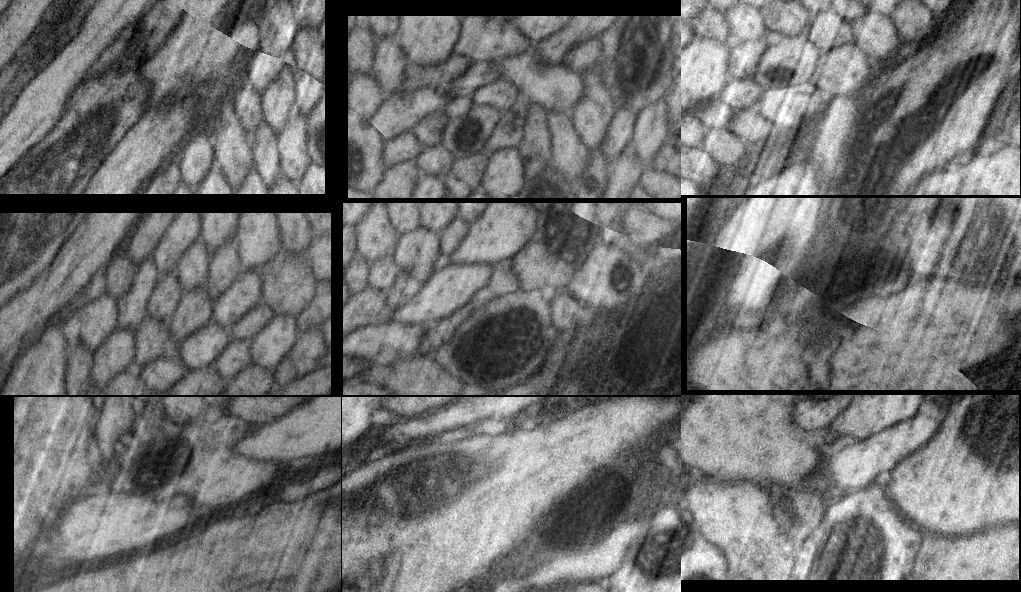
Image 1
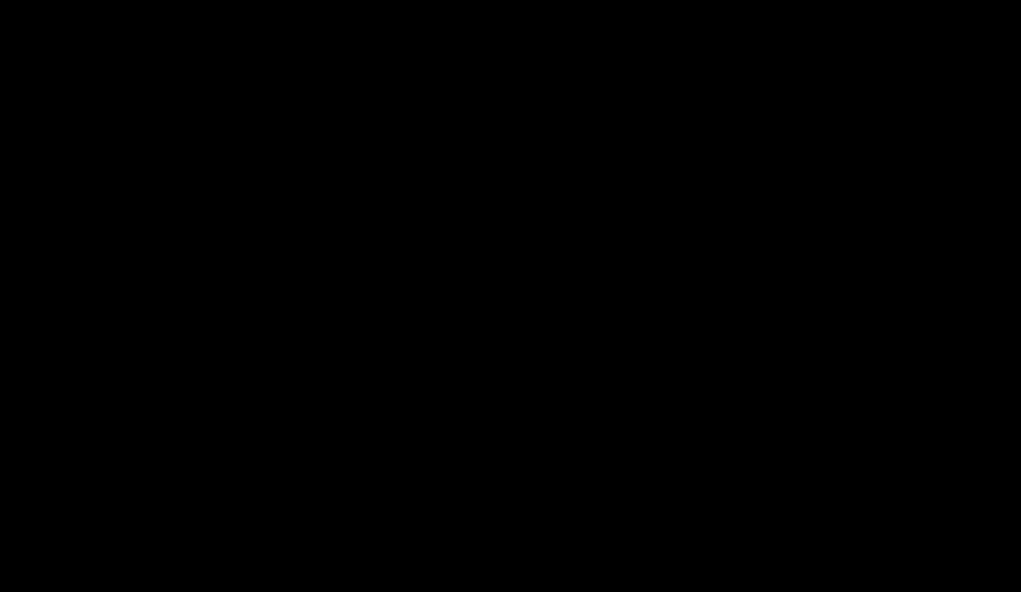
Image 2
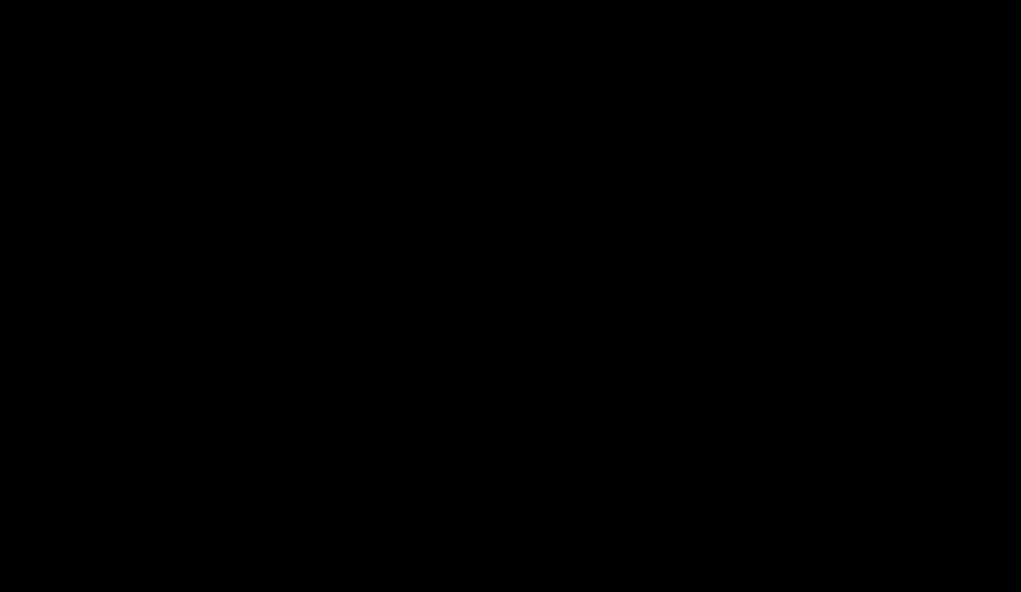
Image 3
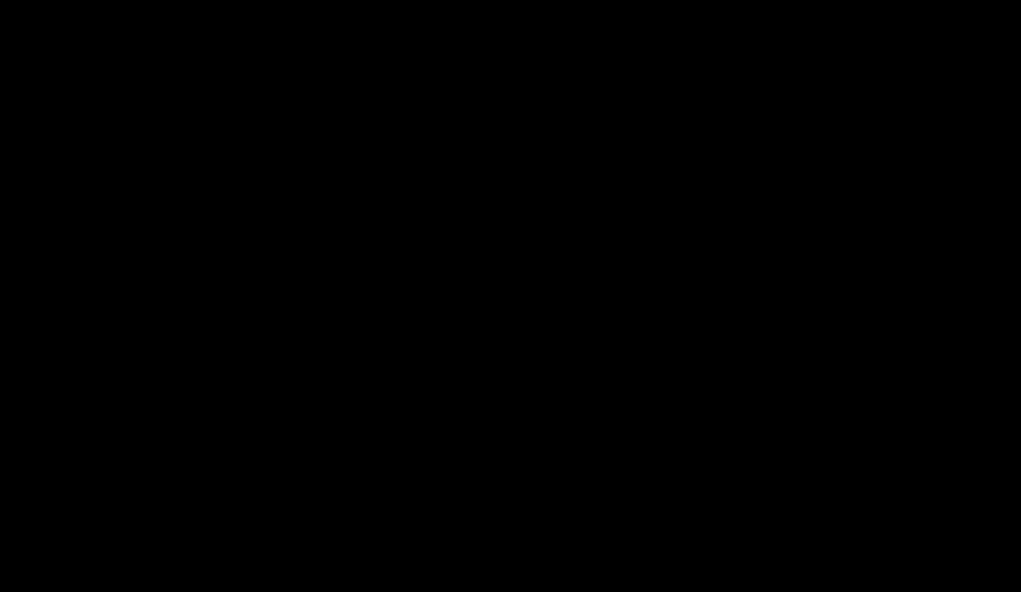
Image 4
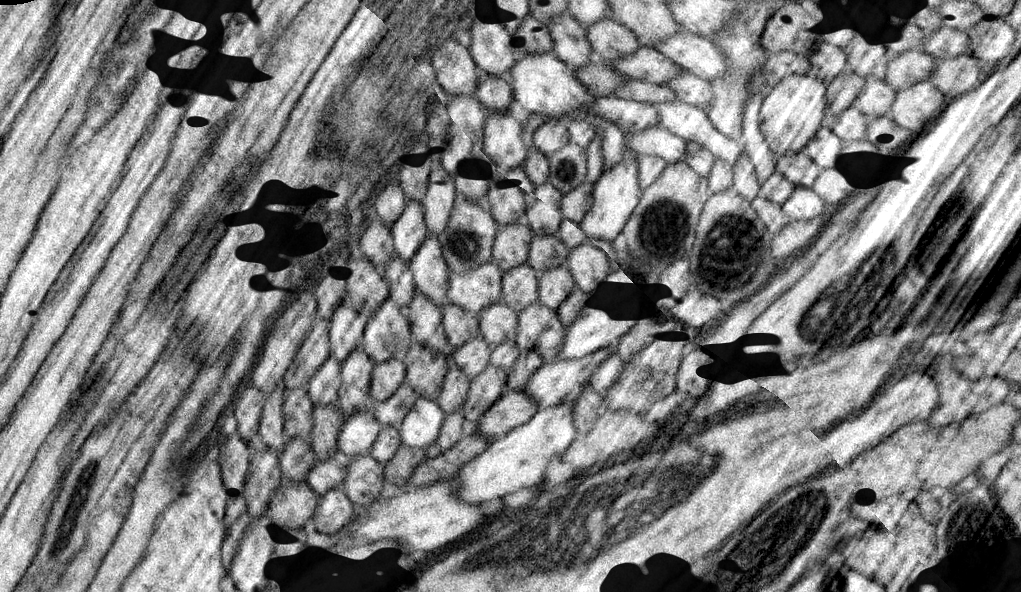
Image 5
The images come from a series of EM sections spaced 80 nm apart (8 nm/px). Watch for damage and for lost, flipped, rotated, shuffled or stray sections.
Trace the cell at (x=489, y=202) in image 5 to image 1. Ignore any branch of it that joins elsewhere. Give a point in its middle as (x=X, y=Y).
(x=364, y=101)

